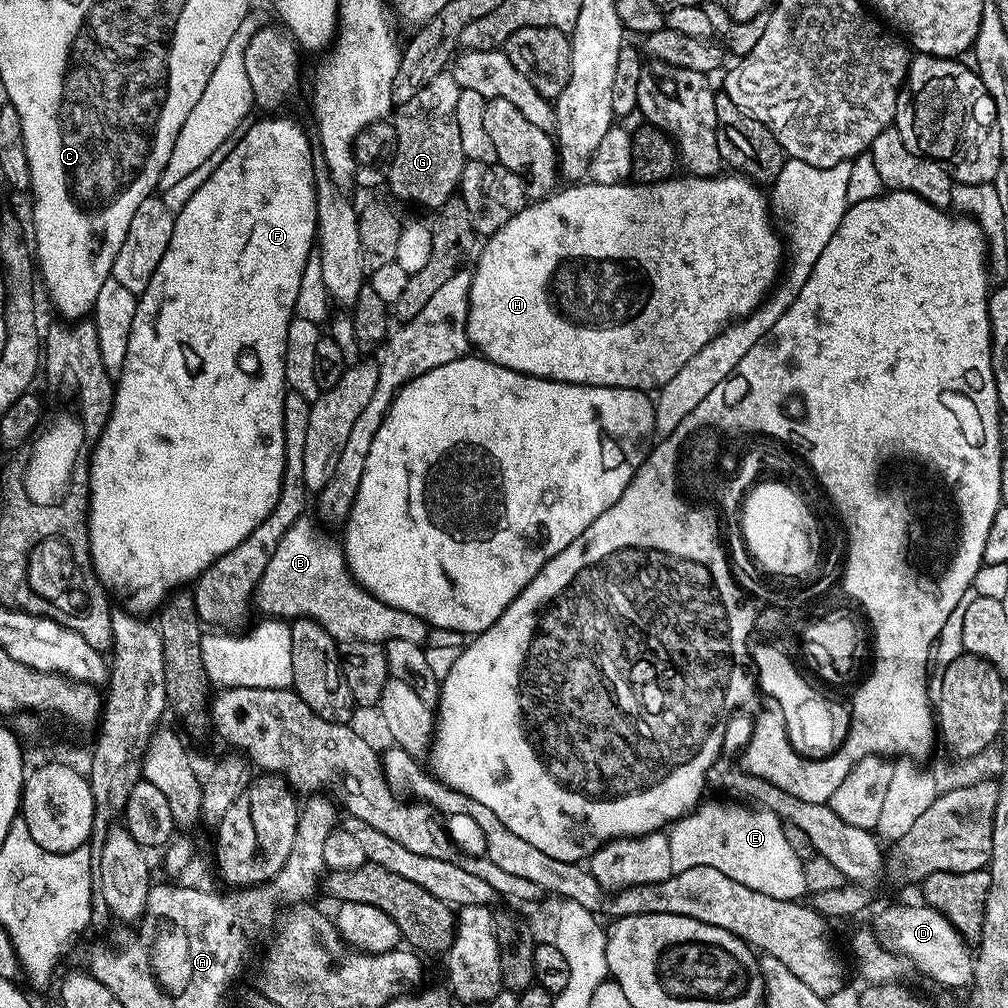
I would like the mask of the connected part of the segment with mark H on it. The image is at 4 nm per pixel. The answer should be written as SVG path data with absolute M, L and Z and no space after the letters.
M739 174L715 176L677 175L657 184L594 184L576 182L568 189L557 190L551 196L529 203L506 226L487 237L479 249L476 268L471 269L472 285L468 291L468 338L471 347L484 359L522 374L540 376L567 384L593 384L599 388L638 388L659 390L706 342L724 331L737 318L749 316L764 303L770 289L777 283L786 260L786 244L776 237L772 225L770 200L761 185Z

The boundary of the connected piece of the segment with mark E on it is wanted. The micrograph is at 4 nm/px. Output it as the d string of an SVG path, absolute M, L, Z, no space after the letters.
M708 804L697 807L695 810L687 813L671 825L668 832L668 841L670 842L670 866L672 871L676 871L677 868L683 870L690 870L690 866L714 866L718 870L722 870L722 874L726 874L730 878L734 878L734 882L742 882L742 886L750 886L750 890L758 890L758 894L770 894L770 898L778 898L779 900L794 900L799 901L806 893L806 878L802 874L804 869L804 861L798 858L798 855L794 854L793 847L786 842L786 836L783 833L784 824L779 828L776 828L776 822L778 820L772 812L740 812L735 806L729 806L727 808L724 804Z

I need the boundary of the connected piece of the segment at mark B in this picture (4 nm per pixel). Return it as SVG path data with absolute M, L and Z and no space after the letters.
M301 518L282 534L278 550L274 550L266 570L256 587L254 608L264 618L307 618L318 622L326 634L338 642L361 640L384 644L390 639L423 645L428 639L429 625L406 610L386 606L366 591L348 571L344 546L339 539L327 536L314 521Z

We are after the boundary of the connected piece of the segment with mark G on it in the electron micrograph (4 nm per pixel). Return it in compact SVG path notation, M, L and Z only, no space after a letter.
M443 71L426 82L414 98L395 109L396 150L386 168L386 188L398 199L439 210L457 193L466 163L455 118L459 94L456 79Z

